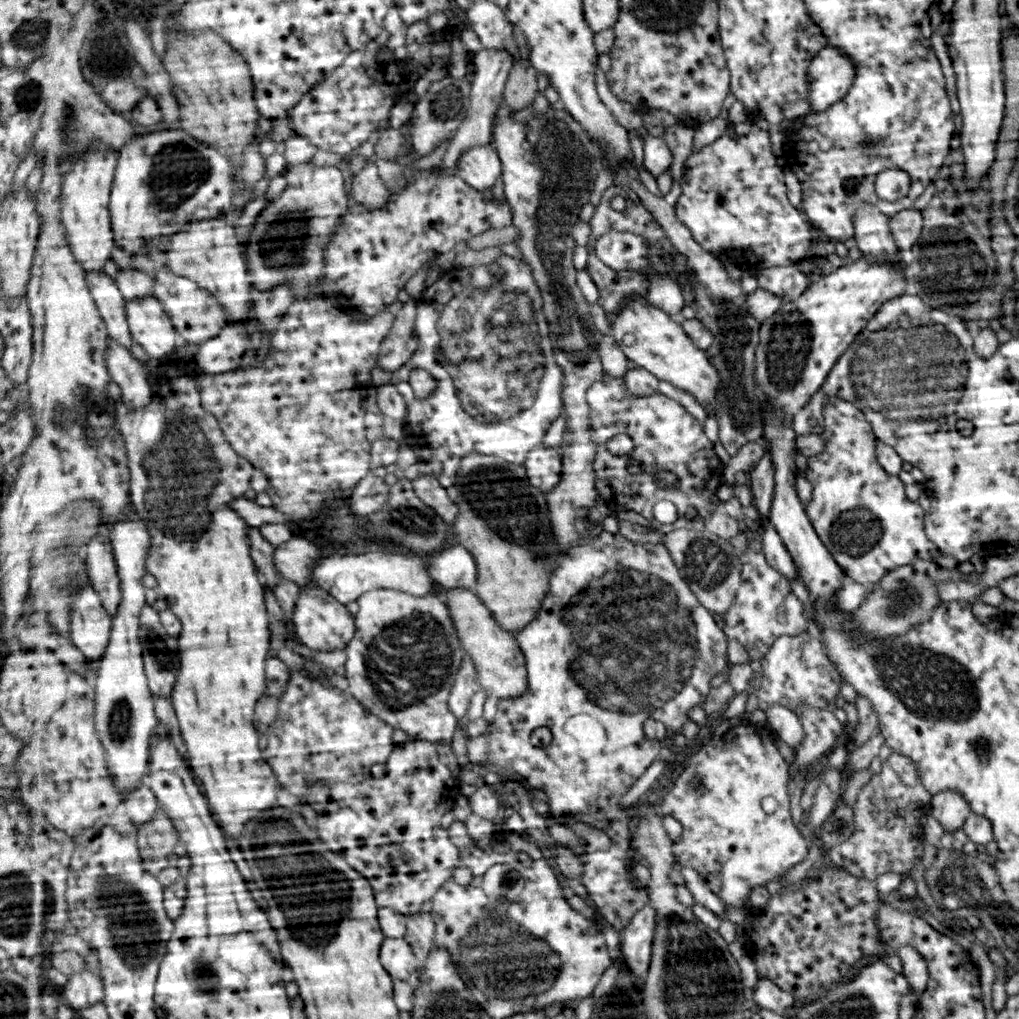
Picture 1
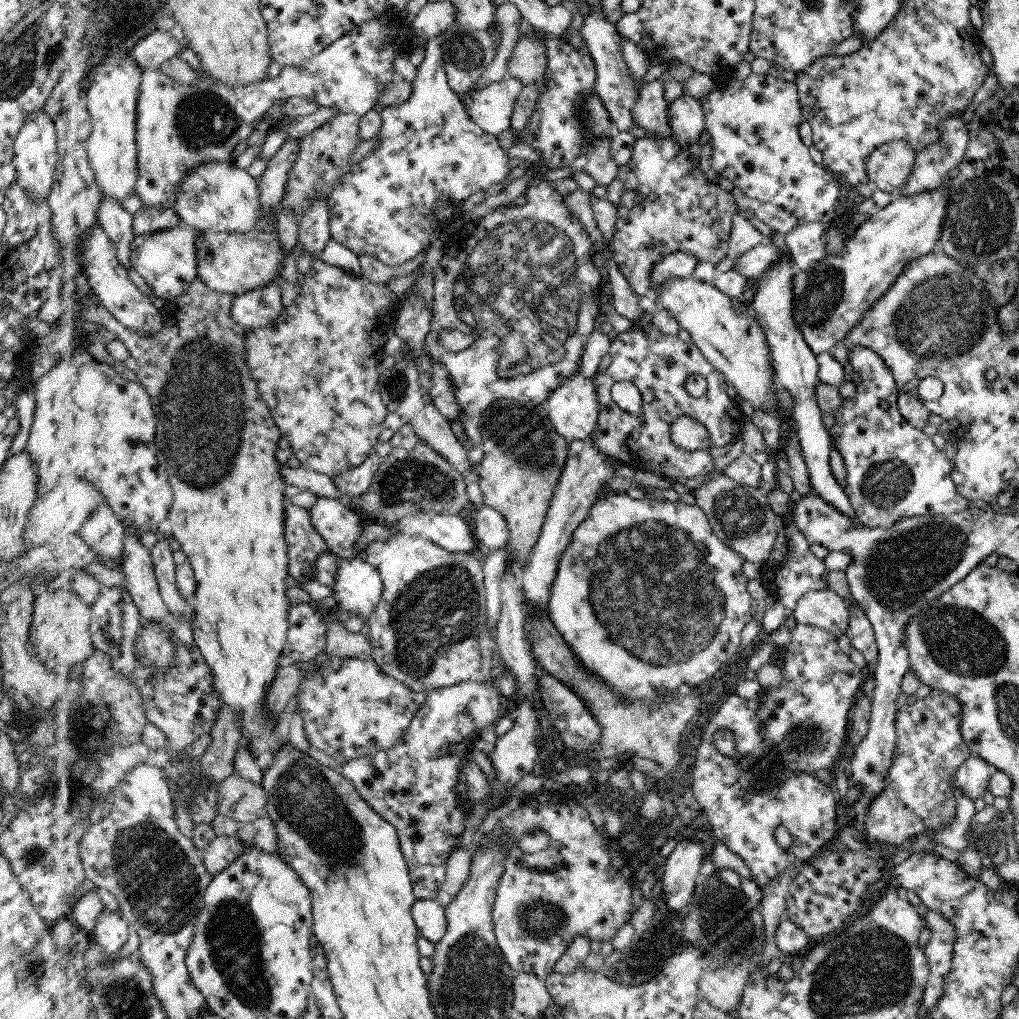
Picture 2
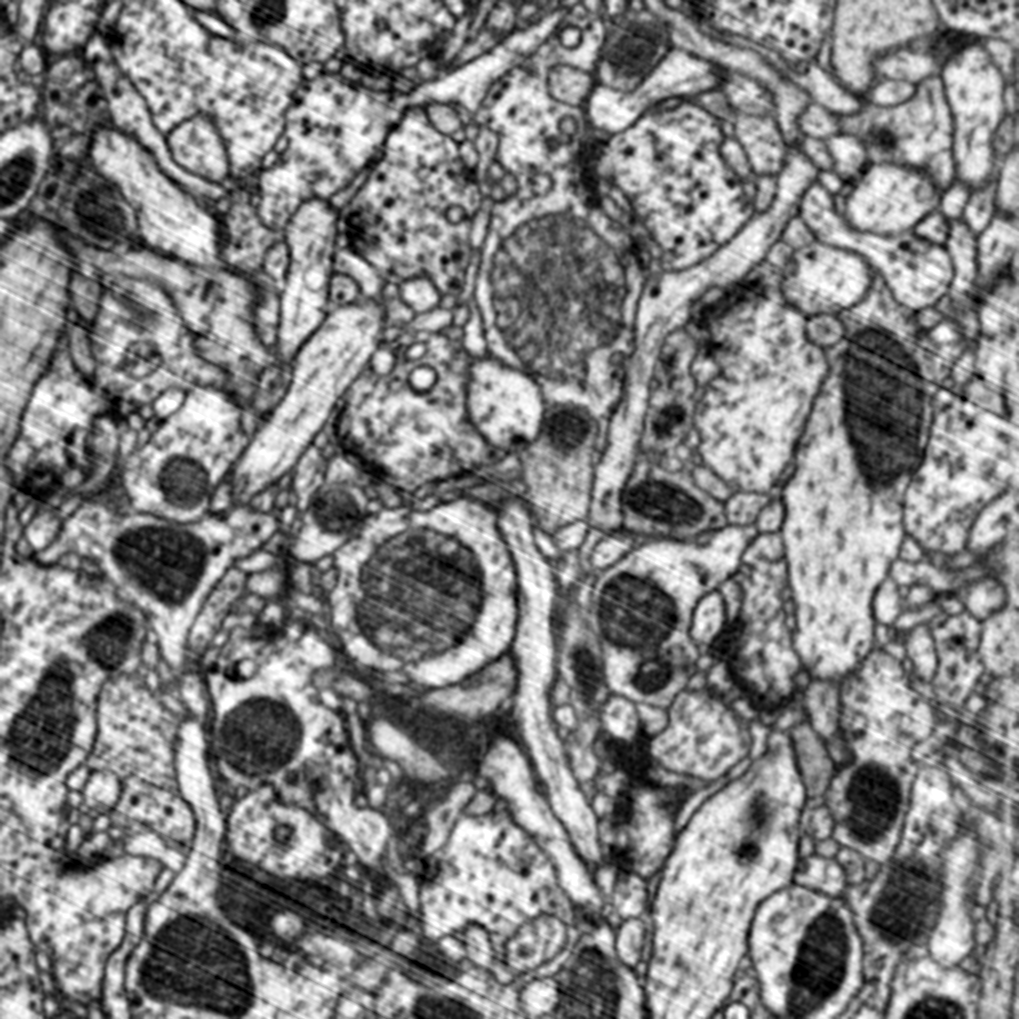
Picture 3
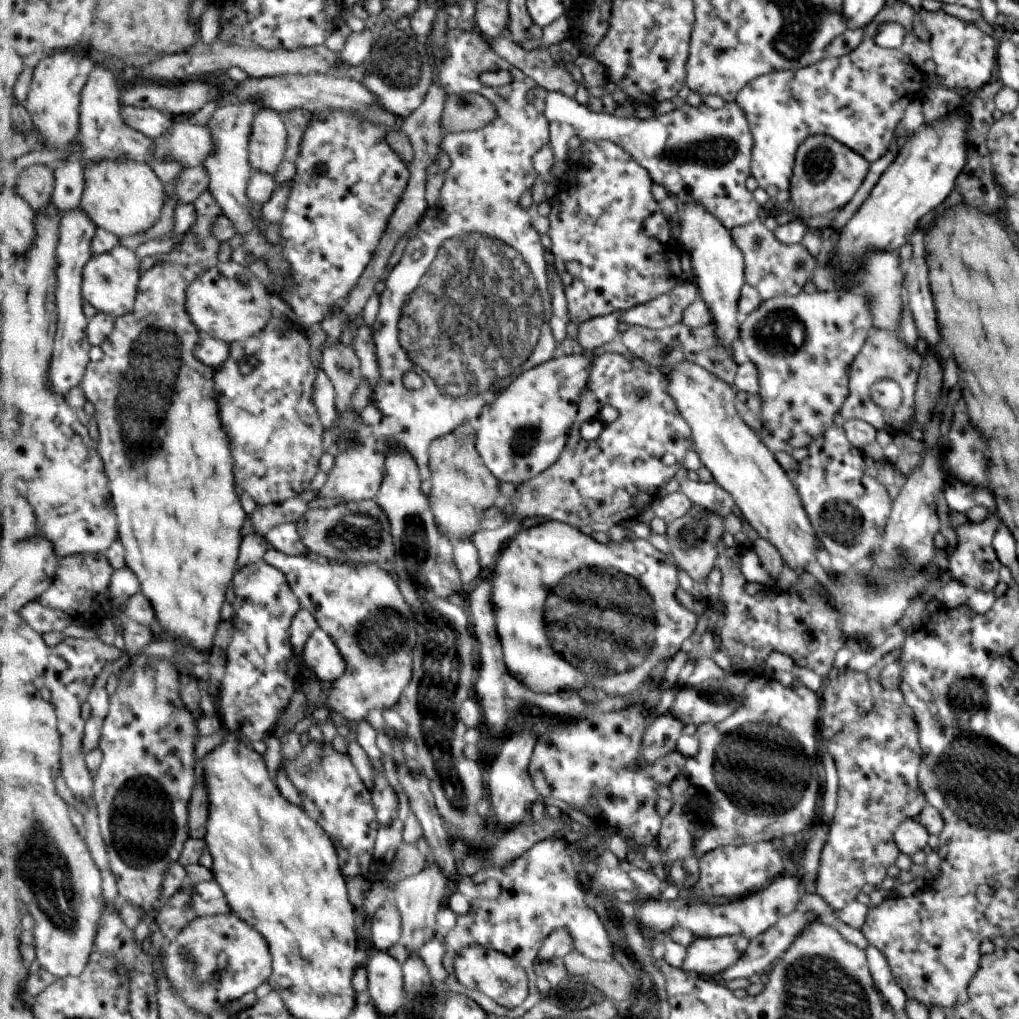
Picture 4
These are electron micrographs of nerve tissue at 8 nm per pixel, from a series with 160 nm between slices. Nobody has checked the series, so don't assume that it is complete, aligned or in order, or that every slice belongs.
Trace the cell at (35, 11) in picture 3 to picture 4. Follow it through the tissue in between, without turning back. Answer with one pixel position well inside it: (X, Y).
(1013, 69)

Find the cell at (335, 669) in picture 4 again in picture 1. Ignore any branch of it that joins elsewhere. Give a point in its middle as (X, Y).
(321, 621)

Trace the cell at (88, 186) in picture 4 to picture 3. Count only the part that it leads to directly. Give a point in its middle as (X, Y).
(891, 200)

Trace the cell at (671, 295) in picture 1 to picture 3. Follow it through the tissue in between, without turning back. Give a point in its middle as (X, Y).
(418, 294)

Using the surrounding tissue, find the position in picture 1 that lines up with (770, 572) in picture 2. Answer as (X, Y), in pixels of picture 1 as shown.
(747, 621)

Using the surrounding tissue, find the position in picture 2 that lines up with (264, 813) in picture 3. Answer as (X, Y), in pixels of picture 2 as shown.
(803, 814)

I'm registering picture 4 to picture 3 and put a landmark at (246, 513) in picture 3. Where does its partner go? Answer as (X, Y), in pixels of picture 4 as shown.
(774, 545)

